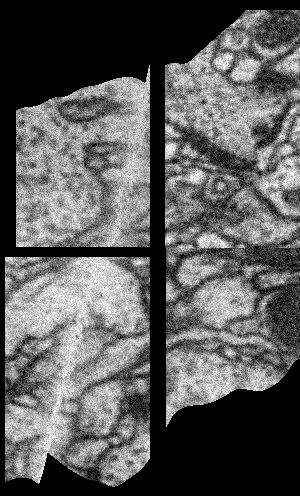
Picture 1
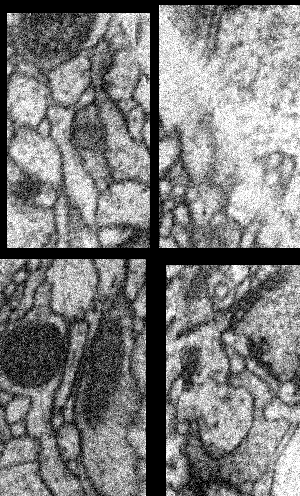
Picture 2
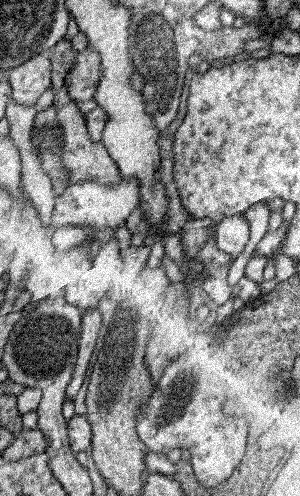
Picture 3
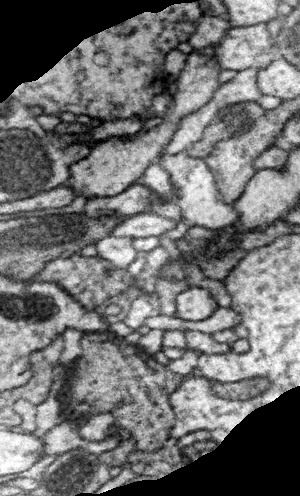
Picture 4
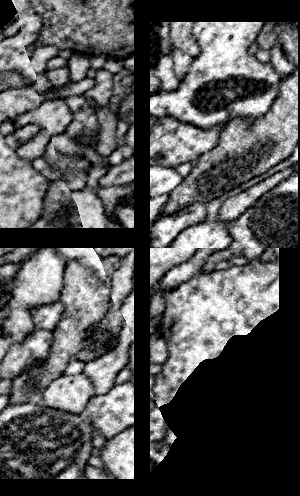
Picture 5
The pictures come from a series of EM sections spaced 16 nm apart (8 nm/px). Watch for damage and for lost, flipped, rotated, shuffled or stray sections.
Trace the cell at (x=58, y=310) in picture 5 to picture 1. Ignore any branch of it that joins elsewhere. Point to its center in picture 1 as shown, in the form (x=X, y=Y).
(x=36, y=347)

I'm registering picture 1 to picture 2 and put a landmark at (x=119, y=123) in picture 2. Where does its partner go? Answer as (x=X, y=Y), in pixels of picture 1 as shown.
(x=43, y=362)

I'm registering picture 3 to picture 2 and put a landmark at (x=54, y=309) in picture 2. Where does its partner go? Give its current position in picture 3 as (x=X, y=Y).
(x=67, y=301)

